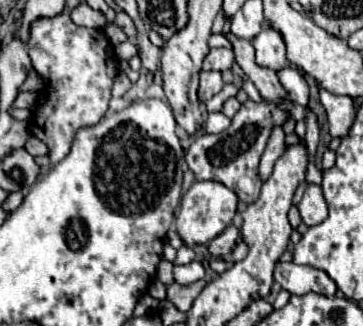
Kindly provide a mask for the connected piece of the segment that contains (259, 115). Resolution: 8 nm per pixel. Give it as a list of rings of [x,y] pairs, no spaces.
[[[248,100],[242,104],[242,108],[232,118],[232,124],[228,130],[224,130],[220,134],[198,136],[190,144],[190,148],[184,152],[184,160],[186,160],[188,168],[194,172],[196,180],[220,182],[226,188],[234,190],[242,202],[246,202],[246,204],[256,202],[256,198],[260,194],[260,186],[262,186],[262,180],[258,178],[260,156],[266,148],[272,126],[284,124],[286,120],[288,120],[288,114],[284,110],[280,110],[276,104],[266,102],[266,100],[262,104],[256,104],[256,102]]]

